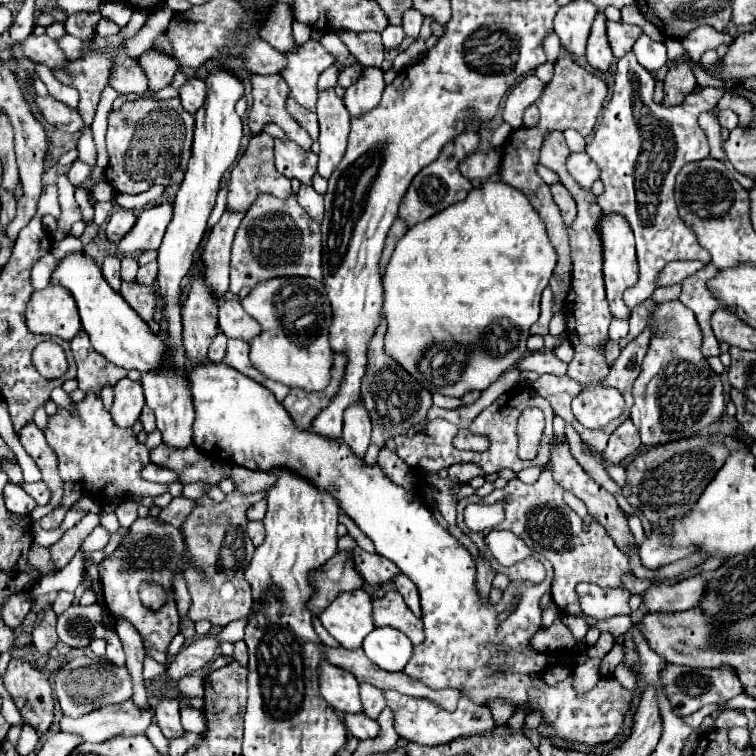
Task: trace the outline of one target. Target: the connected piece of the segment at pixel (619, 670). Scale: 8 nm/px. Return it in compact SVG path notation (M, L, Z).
M619 664L613 672L613 676L619 680L619 684L627 690L633 690L637 686L637 680L635 680L635 674L625 666L625 664Z

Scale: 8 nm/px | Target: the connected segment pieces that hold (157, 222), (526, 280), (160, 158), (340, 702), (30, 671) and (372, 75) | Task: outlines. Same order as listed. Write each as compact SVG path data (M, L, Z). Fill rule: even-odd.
M163 202L159 206L153 206L149 210L143 210L137 216L135 226L115 244L117 252L127 256L131 250L157 250L161 246L161 238L171 222L173 206L171 202Z
M495 180L483 182L481 188L473 188L473 190L469 192L469 196L467 196L463 202L457 202L455 206L447 206L445 210L441 210L441 214L433 214L433 216L427 218L425 222L419 222L419 224L411 226L411 228L407 230L407 234L397 242L395 252L393 252L393 256L391 256L391 260L389 260L387 268L385 268L385 274L383 274L383 292L385 292L385 298L383 298L383 316L385 316L385 320L387 320L385 354L387 354L389 358L393 358L395 362L399 362L399 364L401 364L425 390L429 390L431 394L439 392L441 386L443 386L441 394L445 394L445 396L455 396L455 398L459 398L461 394L465 394L465 392L469 392L469 390L485 390L485 388L487 388L489 384L493 384L503 372L507 372L511 366L515 366L515 364L523 358L523 354L525 354L525 350L527 350L525 342L527 342L527 336L529 336L529 326L539 318L539 300L541 300L541 292L545 290L545 286L547 286L549 280L551 280L555 262L557 262L557 256L555 256L555 250L553 250L553 246L551 246L549 238L547 238L545 226L543 226L541 218L537 216L537 212L529 206L529 200L527 200L519 190L515 190L513 186L509 186L509 184L505 184L505 182L499 182L499 180L497 180L497 182L495 182ZM499 318L503 318L503 322L515 324L515 350L507 350L507 354L503 354L503 358L497 358L497 352L499 352L497 348L499 348L499 344L501 344L501 338L497 336L497 332L503 330L503 324L499 324ZM479 334L483 334L481 340L483 340L483 350L485 350L487 354L483 354L483 350L479 350L479 346L475 346L475 342L479 342ZM451 342L471 342L471 346L475 346L475 354L471 354L471 352L473 352L471 346L467 346L467 344L451 344ZM431 344L451 344L451 348L449 348L451 362L445 362L445 364L439 366L437 370L429 368L427 374L421 374L421 370L419 370L419 358L423 356L423 352L425 352ZM453 374L459 374L459 378L455 378L455 382L447 382L449 376L453 376Z
M139 98L135 102L125 102L119 110L111 110L107 130L109 166L105 168L105 180L115 192L127 194L139 194L153 184L181 184L187 160L191 158L193 122L193 116L181 106L181 98Z
M325 660L319 664L319 692L339 712L363 712L355 676Z
M11 658L3 682L7 690L12 688L9 692L21 712L23 722L33 724L39 730L39 734L43 734L51 726L55 710L51 686L49 680L43 676L43 672L39 672L25 660Z
M363 66L359 80L347 88L343 98L351 116L359 116L365 114L367 110L373 110L381 100L383 88L385 88L383 70L375 66Z

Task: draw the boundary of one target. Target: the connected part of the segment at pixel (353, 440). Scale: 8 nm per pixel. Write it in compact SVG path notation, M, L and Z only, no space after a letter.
M363 402L361 406L349 406L345 410L345 422L343 422L343 442L351 448L351 452L363 460L365 458L365 452L367 452L367 446L369 446L369 438L371 438L371 420L367 418L367 412L363 410Z

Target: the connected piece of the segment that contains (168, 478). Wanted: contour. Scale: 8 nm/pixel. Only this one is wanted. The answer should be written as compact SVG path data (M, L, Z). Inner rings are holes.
M149 462L145 468L143 468L143 478L151 480L151 482L163 482L163 484L171 484L171 482L179 482L179 472L171 470L171 468L165 468L165 466L159 466L159 464L153 464Z

